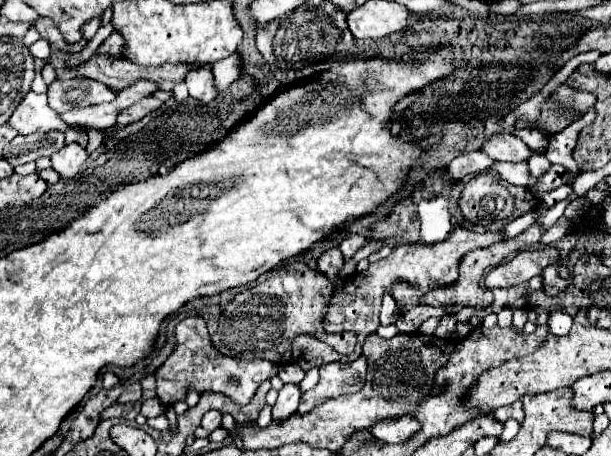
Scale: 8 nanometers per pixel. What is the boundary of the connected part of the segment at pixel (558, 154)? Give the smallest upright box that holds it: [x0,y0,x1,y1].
[545,109,595,181]

